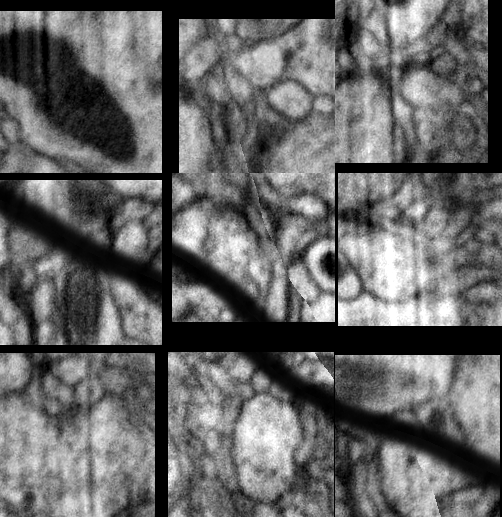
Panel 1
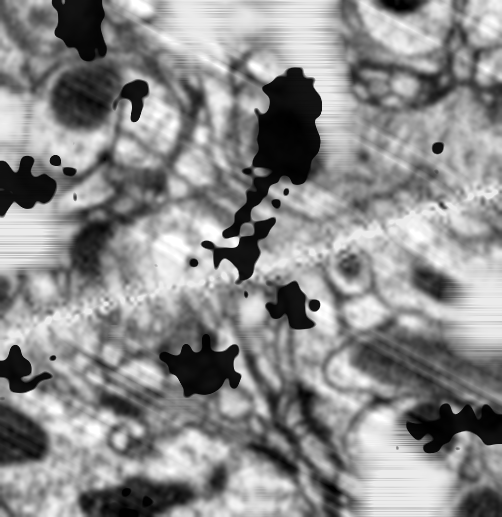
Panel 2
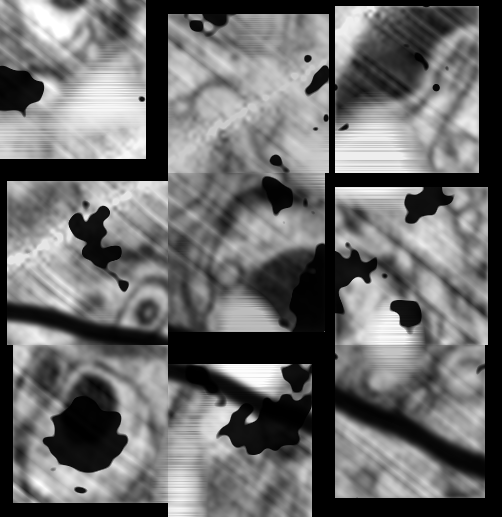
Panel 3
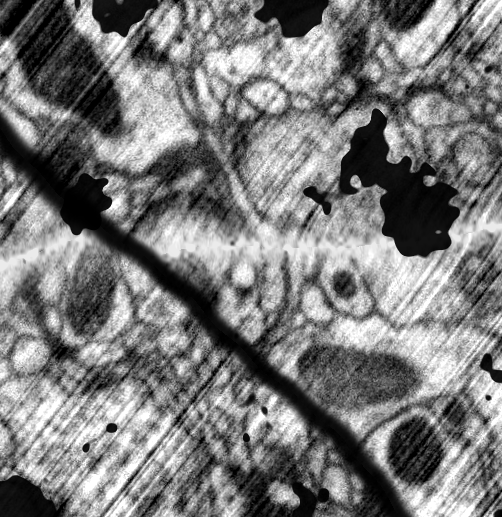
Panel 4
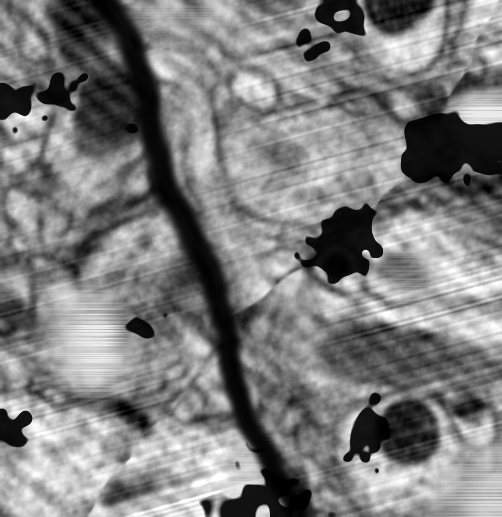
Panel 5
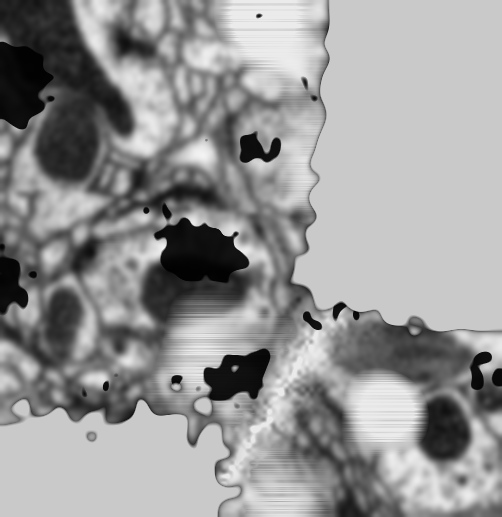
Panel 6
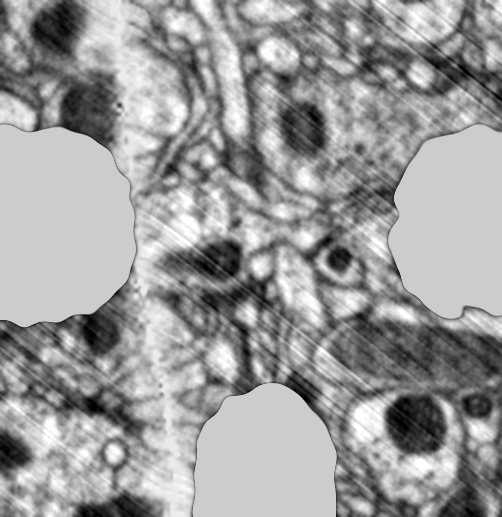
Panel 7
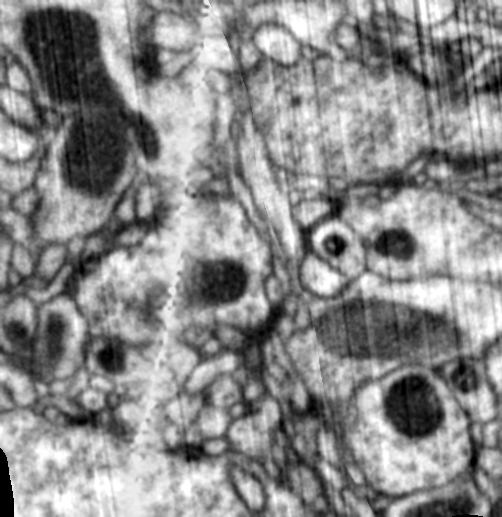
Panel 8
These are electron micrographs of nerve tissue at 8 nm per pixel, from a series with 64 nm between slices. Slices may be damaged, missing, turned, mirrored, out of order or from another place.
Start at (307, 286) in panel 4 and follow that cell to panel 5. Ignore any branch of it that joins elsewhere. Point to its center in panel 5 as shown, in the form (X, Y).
(332, 308)

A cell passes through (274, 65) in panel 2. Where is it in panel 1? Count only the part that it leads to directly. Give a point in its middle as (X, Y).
(291, 98)

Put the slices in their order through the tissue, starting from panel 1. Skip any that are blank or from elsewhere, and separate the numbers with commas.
1, 4, 3, 6, 8, 5, 7, 2

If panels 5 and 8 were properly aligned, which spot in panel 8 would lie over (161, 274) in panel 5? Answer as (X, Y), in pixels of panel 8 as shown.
(149, 303)

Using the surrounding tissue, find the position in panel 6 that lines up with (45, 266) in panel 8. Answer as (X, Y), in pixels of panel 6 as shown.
(51, 248)

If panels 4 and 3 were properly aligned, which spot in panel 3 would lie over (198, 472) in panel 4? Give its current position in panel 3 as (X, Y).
(306, 488)

